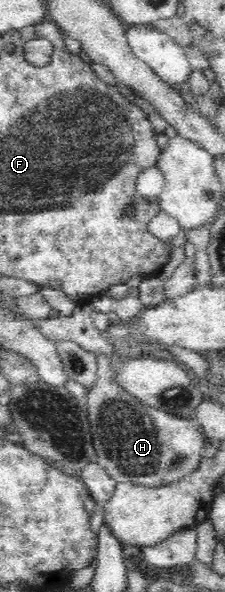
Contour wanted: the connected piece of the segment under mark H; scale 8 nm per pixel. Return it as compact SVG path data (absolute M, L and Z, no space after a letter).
M101 355L101 357L96 357L98 366L98 377L96 379L95 385L87 390L88 398L88 420L91 425L91 435L93 435L93 443L95 443L95 451L97 451L97 463L112 477L116 483L131 482L137 485L144 485L149 487L161 487L172 484L181 478L188 476L193 473L194 469L197 469L199 462L201 461L201 453L203 453L203 444L207 440L207 437L203 434L202 429L199 427L196 419L184 419L181 417L173 416L172 414L166 413L166 411L155 409L150 405L143 404L137 396L132 396L129 391L125 390L123 386L119 385L119 380L117 380L117 367L108 357Z

